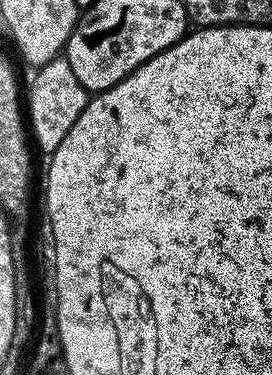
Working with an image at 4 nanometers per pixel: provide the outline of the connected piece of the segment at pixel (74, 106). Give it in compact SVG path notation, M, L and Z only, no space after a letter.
M63 57L40 64L36 71L37 76L29 91L27 87L27 123L31 128L32 142L36 146L38 143L45 153L51 153L57 148L59 141L63 141L63 137L71 133L71 125L79 121L79 113L83 113L83 109L89 104L91 95Z

